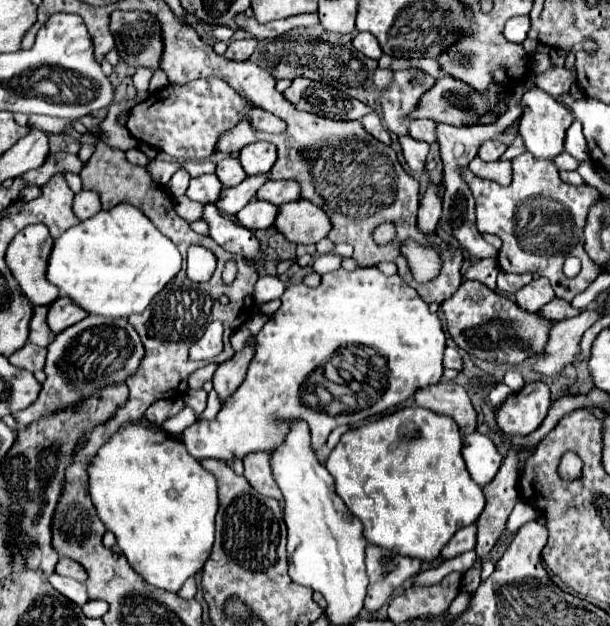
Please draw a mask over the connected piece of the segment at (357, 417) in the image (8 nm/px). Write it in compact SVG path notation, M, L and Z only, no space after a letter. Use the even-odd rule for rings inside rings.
M344 268L328 272L322 276L320 286L312 288L306 284L292 284L286 288L282 294L282 306L278 312L270 316L270 320L264 324L264 328L256 334L256 354L248 366L246 378L240 384L240 388L222 404L222 410L218 416L208 422L208 420L198 420L190 428L184 430L184 442L196 460L204 458L218 458L230 462L232 456L242 458L248 452L254 450L272 450L276 448L284 434L286 434L286 424L290 418L302 418L310 424L312 432L312 446L318 450L328 434L340 426L340 424L350 424L358 426L358 422L366 422L372 416L384 414L388 408L394 408L402 402L406 402L410 396L416 394L416 390L438 384L444 372L444 348L446 348L446 334L442 330L442 322L438 314L432 314L428 310L428 304L416 294L414 288L410 288L398 274L394 276L384 276L378 268L358 268L354 272L348 272ZM340 346L368 346L368 350L376 350L380 358L384 358L384 366L388 366L388 390L376 400L370 408L352 412L352 414L328 414L328 412L314 412L312 406L308 406L302 400L302 384L304 380L312 374L314 368L322 366L332 358L332 354Z

